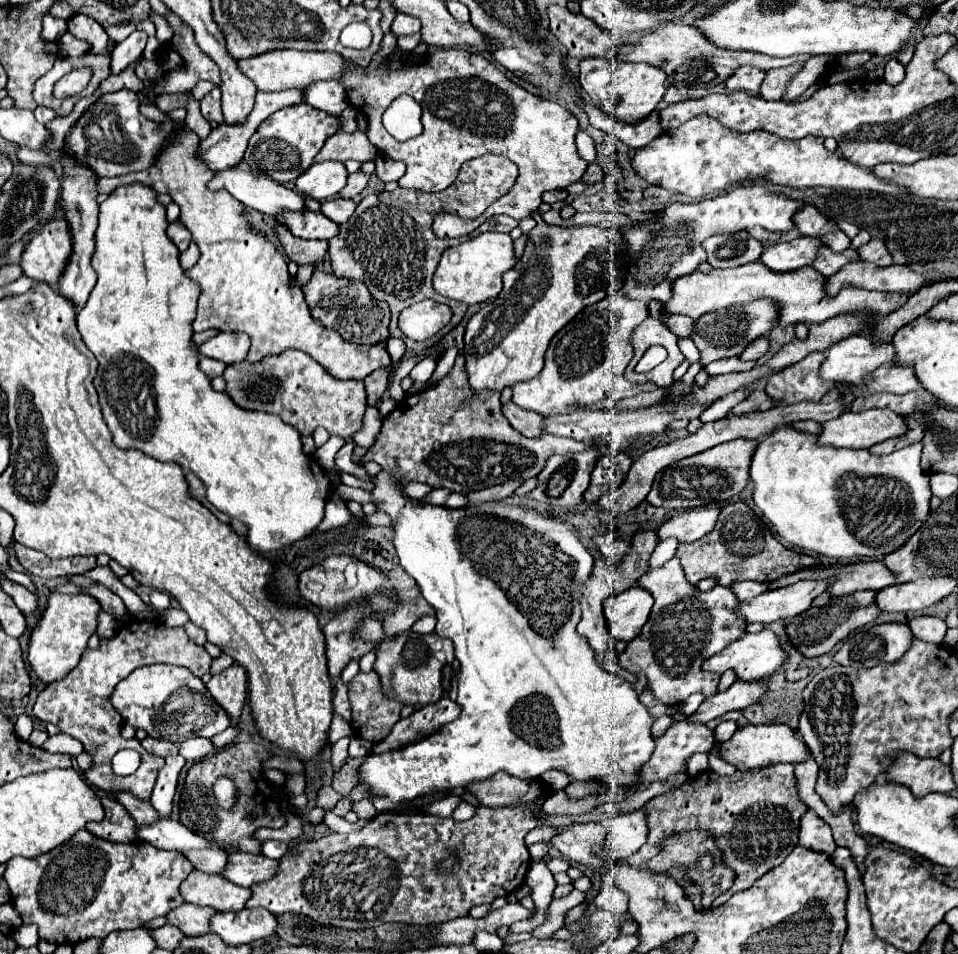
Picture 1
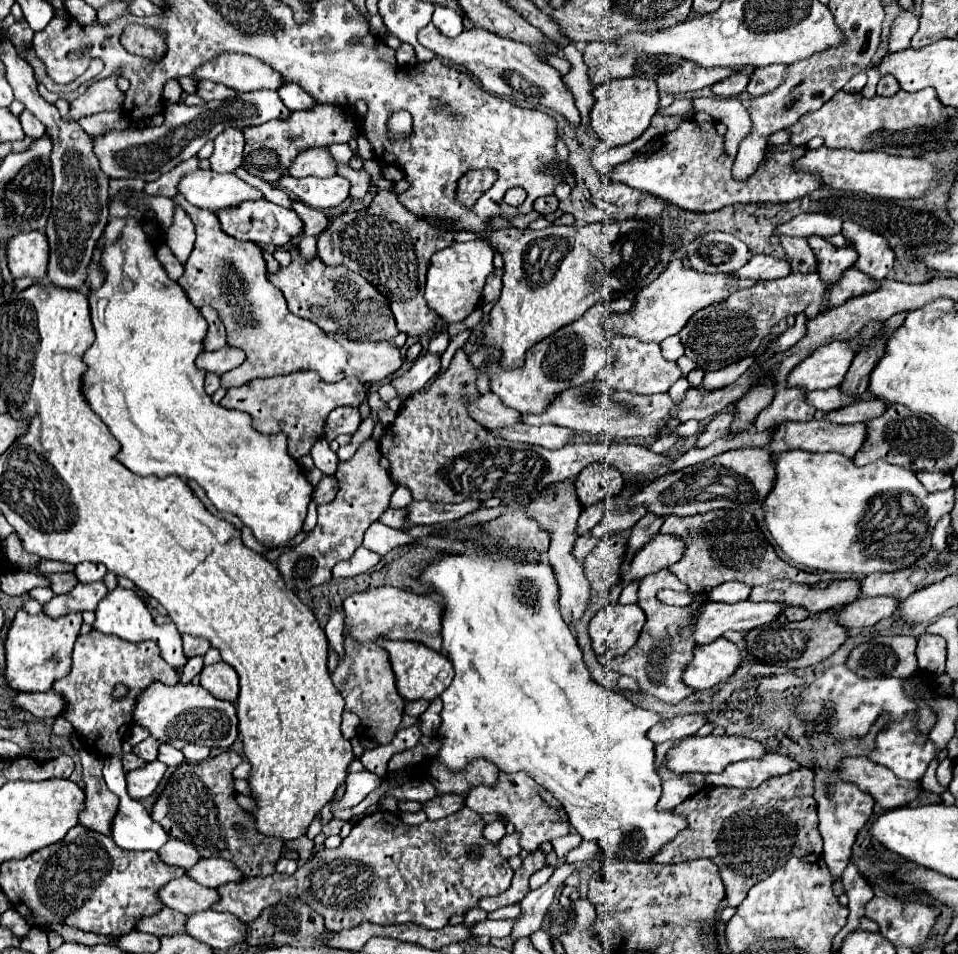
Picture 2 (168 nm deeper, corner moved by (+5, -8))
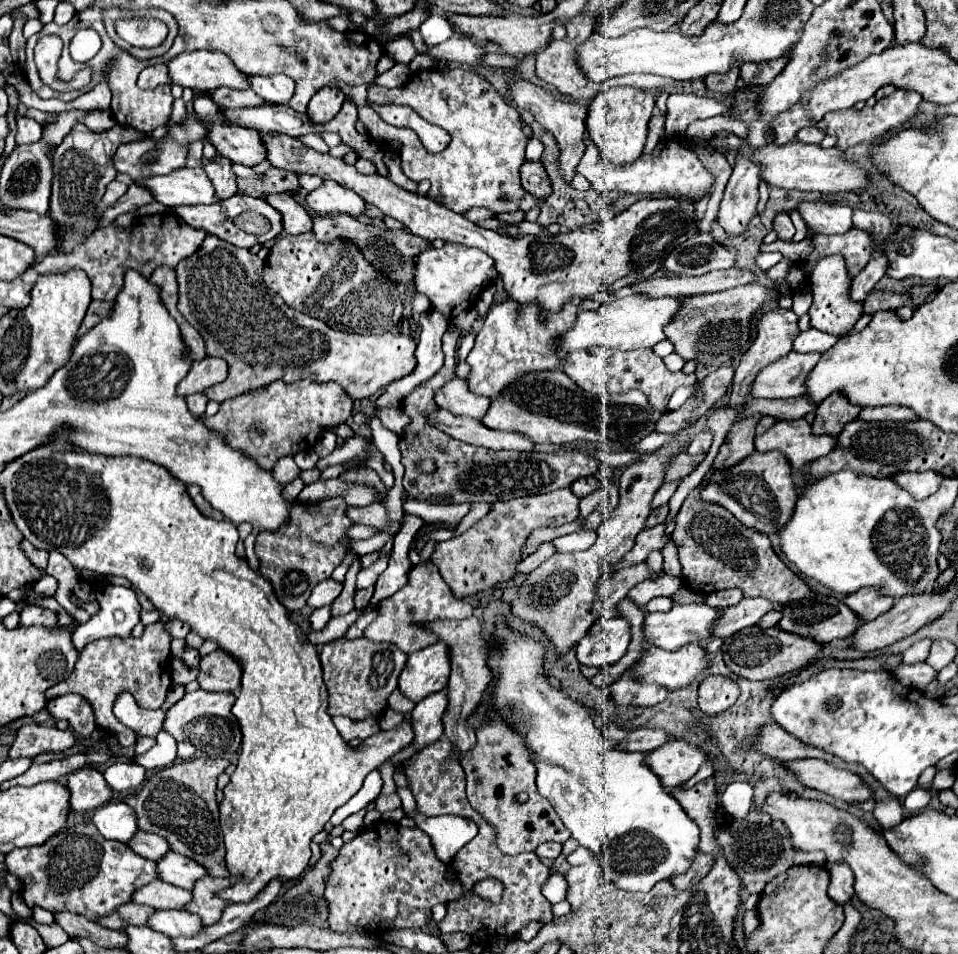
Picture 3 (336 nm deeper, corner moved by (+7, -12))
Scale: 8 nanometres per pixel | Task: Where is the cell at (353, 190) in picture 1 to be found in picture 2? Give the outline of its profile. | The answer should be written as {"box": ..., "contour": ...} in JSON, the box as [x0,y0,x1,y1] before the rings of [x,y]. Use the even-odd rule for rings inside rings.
{"box":[336,162,371,200],"contour":[[[338,162],[336,174],[343,176],[343,178],[347,178],[347,180],[351,182],[351,198],[357,200],[357,198],[363,198],[363,196],[367,194],[371,176],[369,176],[369,172],[367,172],[365,168],[361,168],[361,170],[353,170],[353,168],[349,168],[347,164]]]}

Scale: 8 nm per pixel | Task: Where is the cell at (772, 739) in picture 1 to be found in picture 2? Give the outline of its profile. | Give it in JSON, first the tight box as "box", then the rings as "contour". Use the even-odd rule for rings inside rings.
{"box":[665,736,767,776],"contour":[[[691,736],[691,738],[683,738],[679,740],[665,756],[665,768],[677,776],[681,774],[709,774],[709,772],[723,772],[725,766],[739,762],[739,760],[747,760],[747,758],[757,758],[767,754],[763,744],[757,744],[755,740],[745,740],[745,738],[737,738],[737,736]]]}

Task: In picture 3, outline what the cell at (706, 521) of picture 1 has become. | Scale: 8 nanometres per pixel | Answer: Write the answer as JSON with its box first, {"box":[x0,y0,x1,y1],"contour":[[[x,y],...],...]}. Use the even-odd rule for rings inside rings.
{"box":[599,562,653,608],"contour":[[[647,562],[621,568],[615,574],[611,574],[611,576],[607,576],[607,578],[601,580],[601,584],[599,584],[601,600],[605,602],[605,606],[613,608],[619,600],[623,600],[627,596],[627,592],[633,586],[637,586],[639,582],[643,582],[643,580],[647,580],[651,576],[653,576],[653,572],[647,566]]]}

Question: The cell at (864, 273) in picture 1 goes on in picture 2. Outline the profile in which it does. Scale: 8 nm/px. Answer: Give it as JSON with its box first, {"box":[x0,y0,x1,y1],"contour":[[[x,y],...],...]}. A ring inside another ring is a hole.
{"box":[679,266,879,372],"contour":[[[855,266],[849,268],[843,274],[843,278],[833,286],[825,286],[825,282],[821,282],[821,278],[817,278],[815,272],[811,274],[791,272],[785,278],[757,282],[751,288],[737,290],[723,302],[711,304],[709,308],[695,312],[685,324],[685,328],[679,332],[679,338],[683,342],[687,358],[691,358],[705,372],[715,372],[755,354],[761,342],[765,340],[767,332],[781,318],[787,318],[789,314],[799,314],[803,310],[807,318],[813,318],[819,312],[845,304],[845,300],[853,296],[871,292],[873,288],[877,288],[877,284],[879,282],[869,280],[869,276],[865,276],[863,272],[857,272]]]}

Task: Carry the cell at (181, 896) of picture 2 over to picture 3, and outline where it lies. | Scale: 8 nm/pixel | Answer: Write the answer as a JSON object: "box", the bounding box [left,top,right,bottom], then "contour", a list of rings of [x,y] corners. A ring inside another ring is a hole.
{"box":[133,880,191,910],"contour":[[[153,880],[133,894],[133,902],[147,904],[157,910],[181,910],[191,902],[191,892],[175,888],[163,880]]]}

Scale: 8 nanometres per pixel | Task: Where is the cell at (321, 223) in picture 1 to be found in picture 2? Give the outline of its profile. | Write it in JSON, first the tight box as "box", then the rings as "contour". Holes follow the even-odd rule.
{"box":[217,198,301,246],"contour":[[[265,198],[261,200],[247,200],[233,208],[217,210],[217,220],[221,224],[221,230],[237,240],[255,242],[255,244],[273,244],[273,246],[287,246],[287,242],[301,234],[301,220],[291,208],[277,206]]]}

